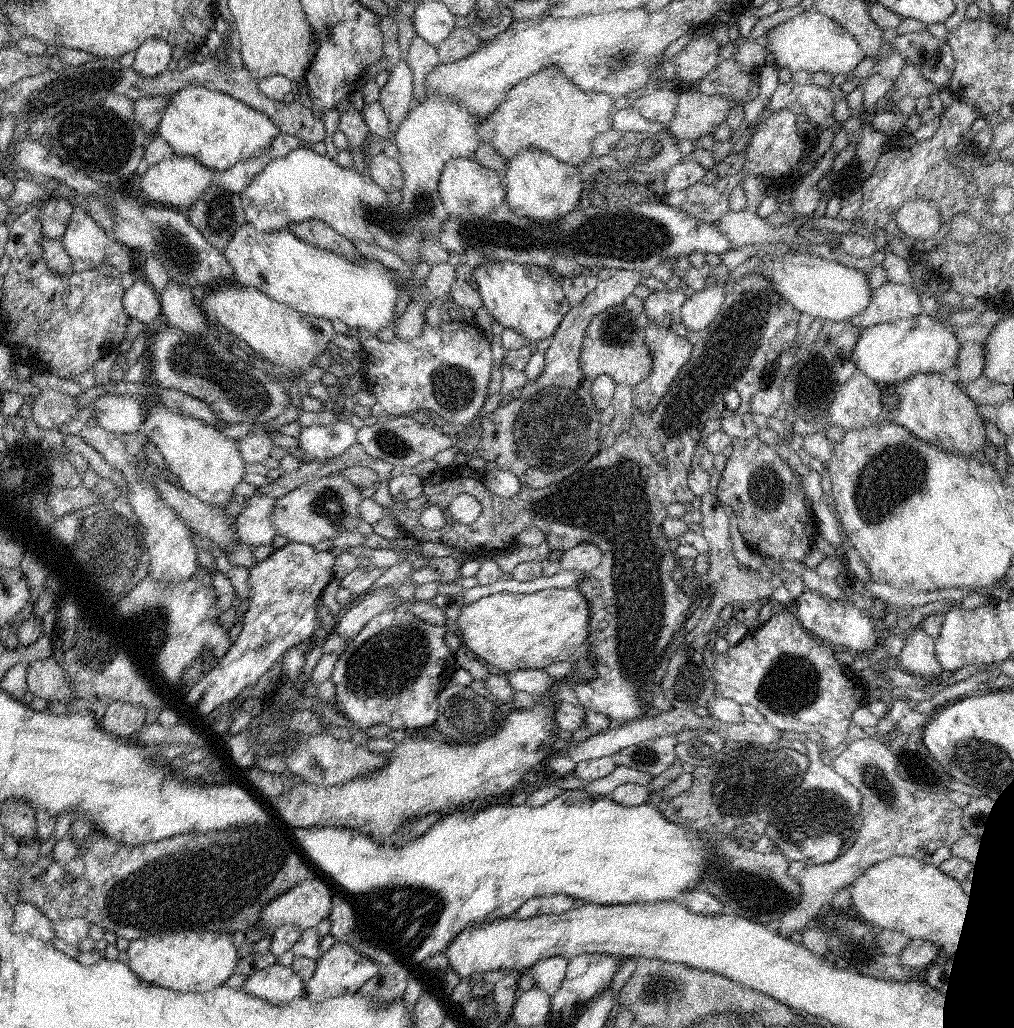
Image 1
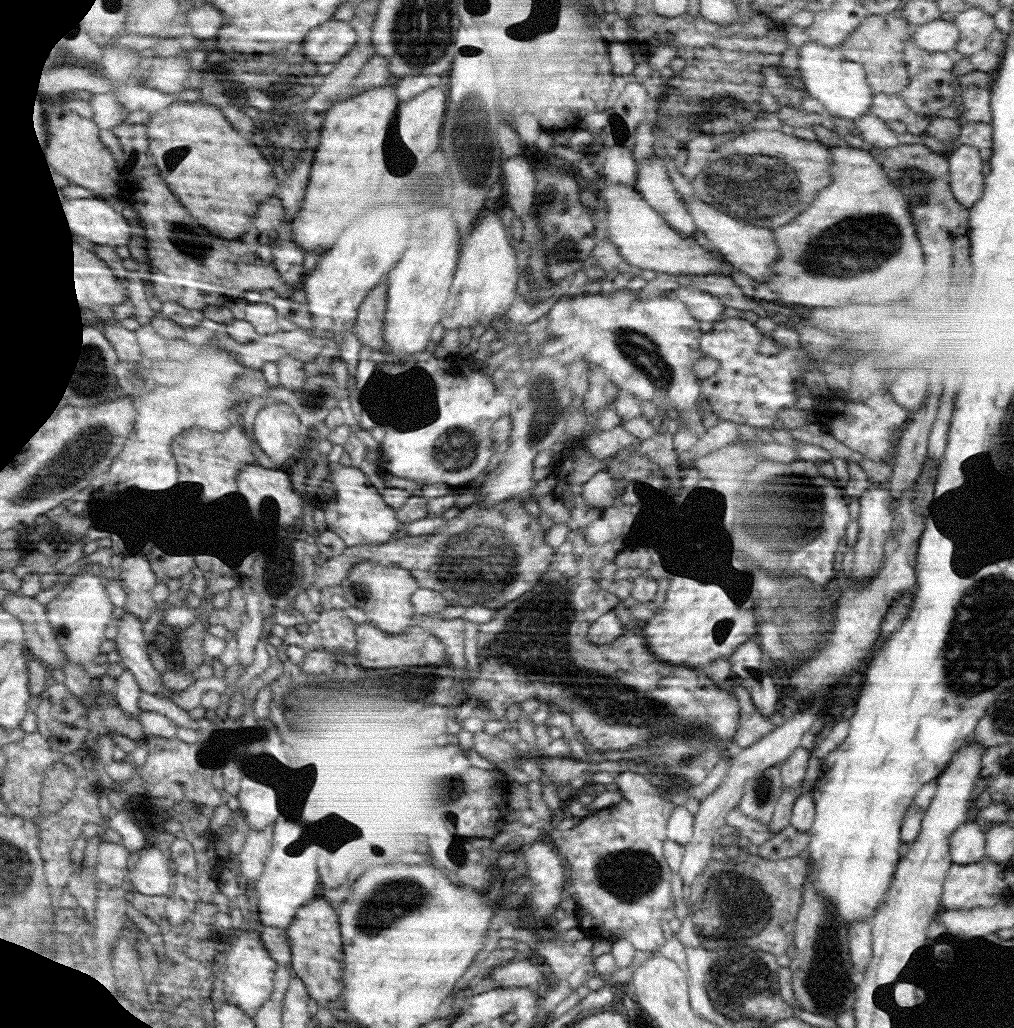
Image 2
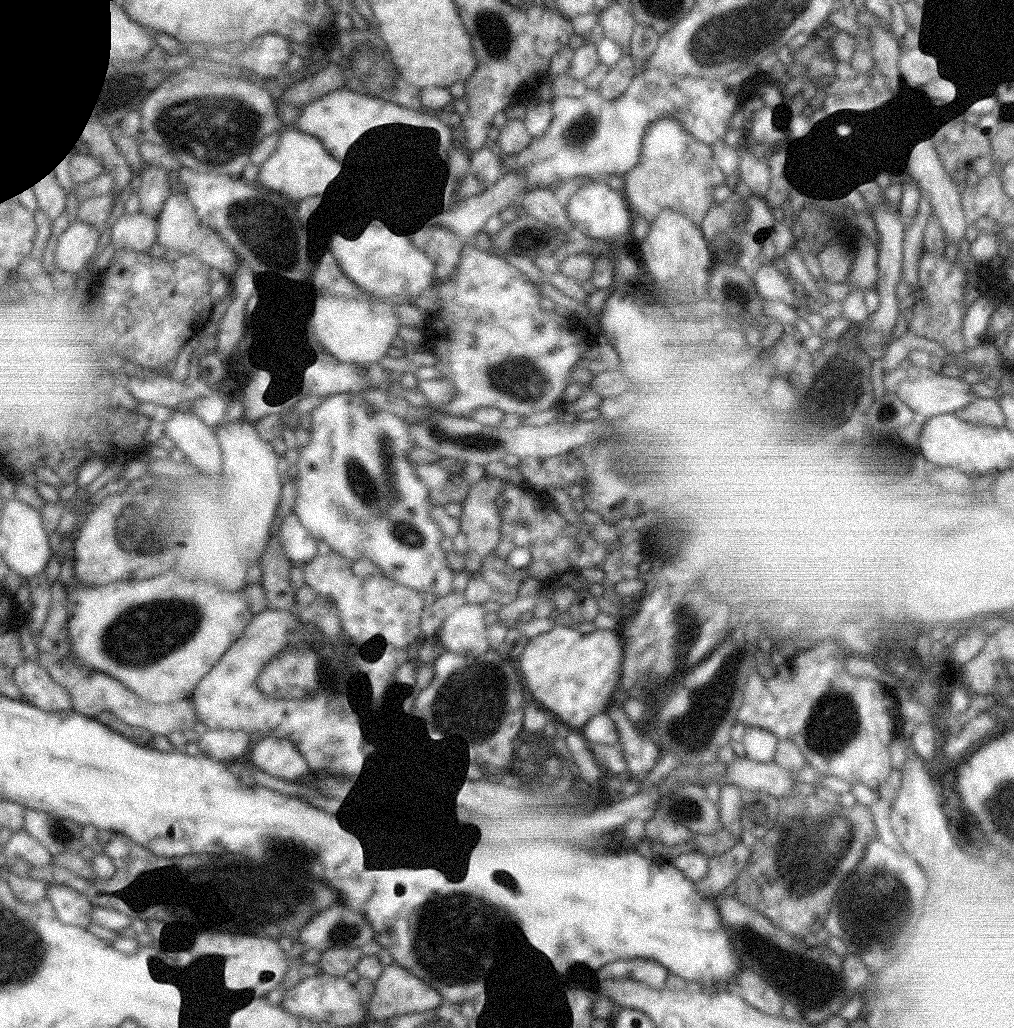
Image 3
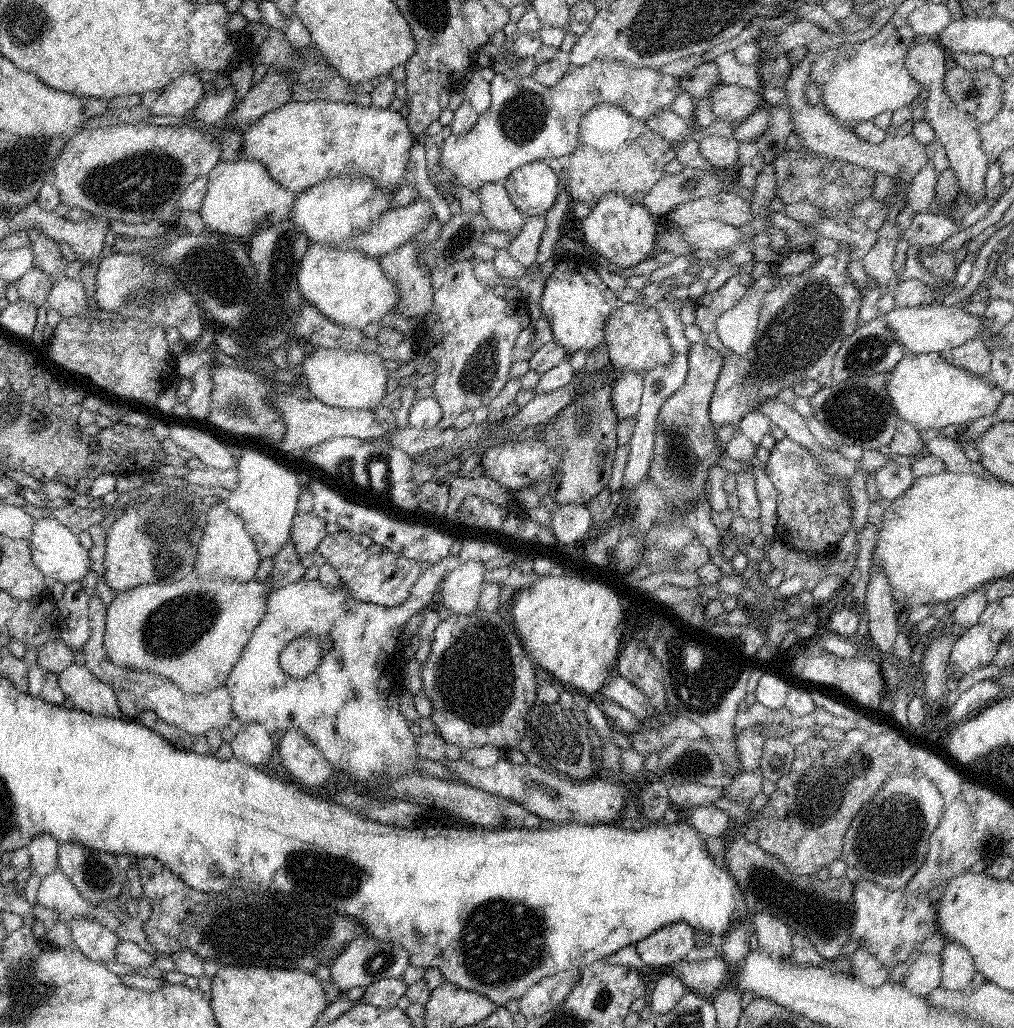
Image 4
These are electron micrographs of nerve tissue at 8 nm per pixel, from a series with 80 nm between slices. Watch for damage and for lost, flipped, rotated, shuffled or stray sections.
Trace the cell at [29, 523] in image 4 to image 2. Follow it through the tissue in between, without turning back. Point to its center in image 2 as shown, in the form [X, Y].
[833, 25]

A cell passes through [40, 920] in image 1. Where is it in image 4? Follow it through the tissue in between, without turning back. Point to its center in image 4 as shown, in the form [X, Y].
[100, 945]

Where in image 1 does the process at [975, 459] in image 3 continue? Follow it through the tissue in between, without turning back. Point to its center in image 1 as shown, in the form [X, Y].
[889, 354]

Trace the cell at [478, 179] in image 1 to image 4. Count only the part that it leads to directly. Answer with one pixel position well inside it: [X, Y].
[535, 190]

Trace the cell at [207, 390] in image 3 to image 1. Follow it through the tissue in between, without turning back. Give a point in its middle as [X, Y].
[50, 410]

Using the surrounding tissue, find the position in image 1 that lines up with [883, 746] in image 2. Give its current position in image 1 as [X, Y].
[519, 850]

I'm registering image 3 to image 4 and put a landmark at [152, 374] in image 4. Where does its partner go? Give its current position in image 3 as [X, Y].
[186, 318]

